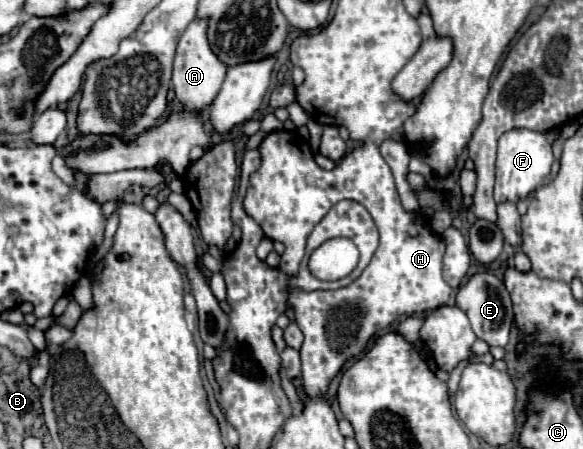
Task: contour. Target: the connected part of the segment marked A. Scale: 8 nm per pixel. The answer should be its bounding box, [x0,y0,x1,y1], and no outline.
[173,20,227,110]

